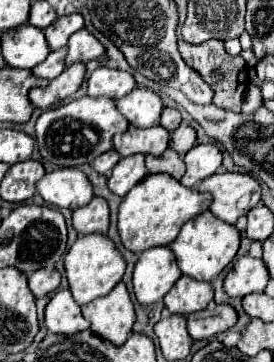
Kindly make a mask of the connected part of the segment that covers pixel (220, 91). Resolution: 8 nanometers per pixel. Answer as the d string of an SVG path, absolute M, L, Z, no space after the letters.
M208 40L208 42L198 44L198 46L188 44L188 42L178 42L178 48L180 48L184 62L190 68L194 68L210 88L214 88L214 100L212 102L216 106L226 108L226 110L240 112L242 96L248 88L248 72L246 72L246 64L244 64L242 56L228 56L222 40Z

